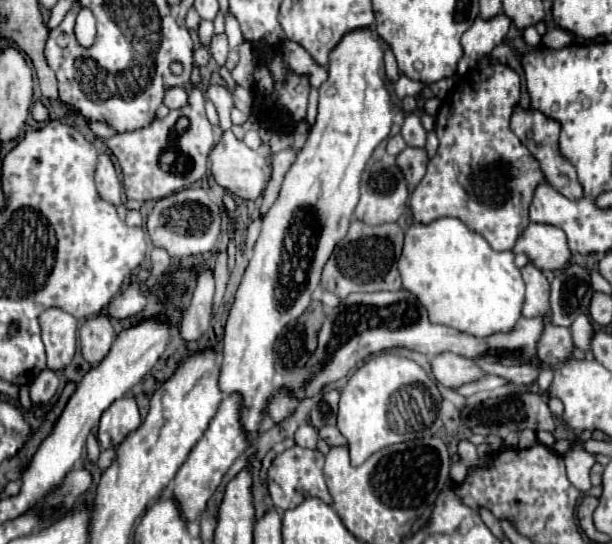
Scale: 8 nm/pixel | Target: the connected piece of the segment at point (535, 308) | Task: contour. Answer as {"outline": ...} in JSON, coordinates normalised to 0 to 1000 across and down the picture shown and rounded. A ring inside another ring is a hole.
{"outline":[[[863,482],[856,493],[850,493],[853,511],[859,518],[859,548],[856,548],[856,570],[853,581],[882,581],[895,585],[895,540],[899,540],[899,522],[886,496],[869,489]]]}

